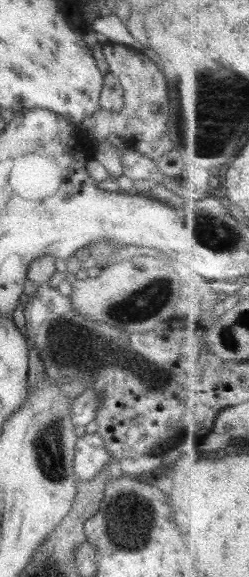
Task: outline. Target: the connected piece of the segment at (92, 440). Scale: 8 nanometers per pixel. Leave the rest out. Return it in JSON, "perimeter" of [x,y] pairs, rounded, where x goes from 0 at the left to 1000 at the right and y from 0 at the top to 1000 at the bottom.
{"perimeter":[[[386,749],[313,757],[293,809],[309,830],[365,832],[438,802],[442,789],[406,754]]]}

